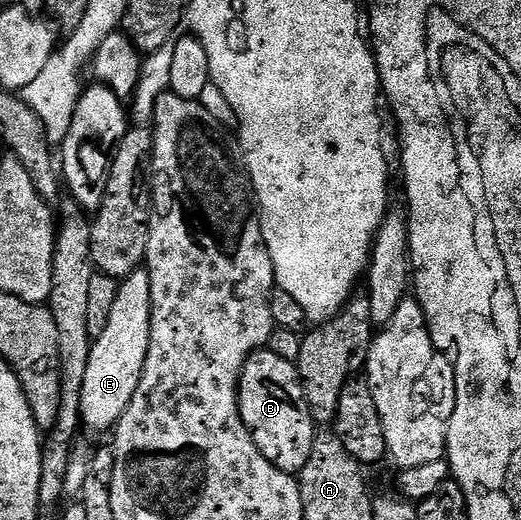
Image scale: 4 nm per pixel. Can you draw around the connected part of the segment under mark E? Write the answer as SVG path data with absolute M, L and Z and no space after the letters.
M145 268L133 270L128 277L121 279L116 304L112 304L112 313L108 319L108 328L104 328L98 338L93 339L88 356L88 373L84 375L82 389L82 420L94 430L106 430L118 425L122 413L128 408L132 396L136 396L136 388L140 384L140 376L144 372L144 360L150 347L150 321L152 320L152 284L150 272Z

